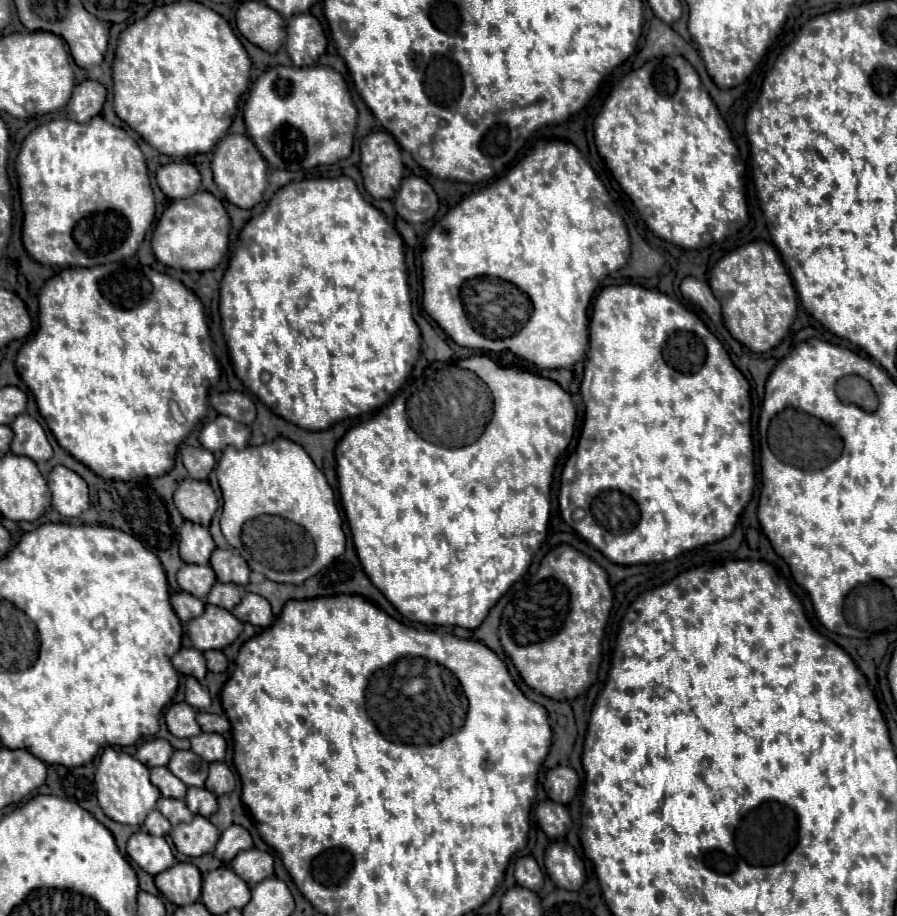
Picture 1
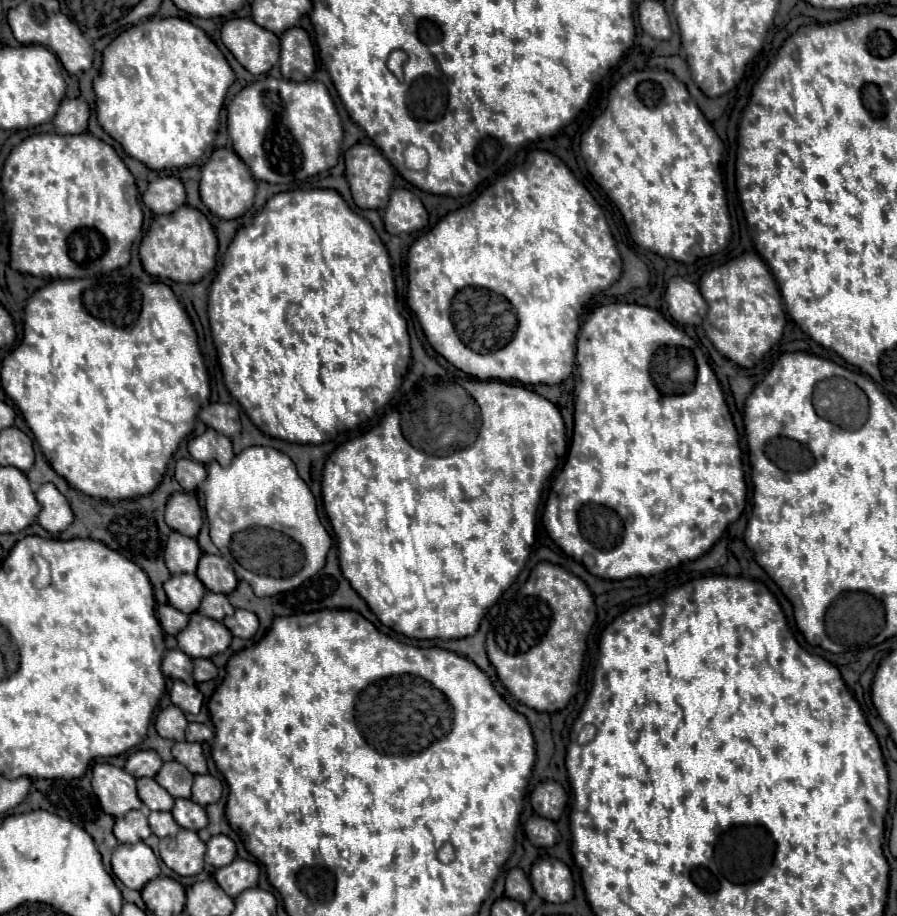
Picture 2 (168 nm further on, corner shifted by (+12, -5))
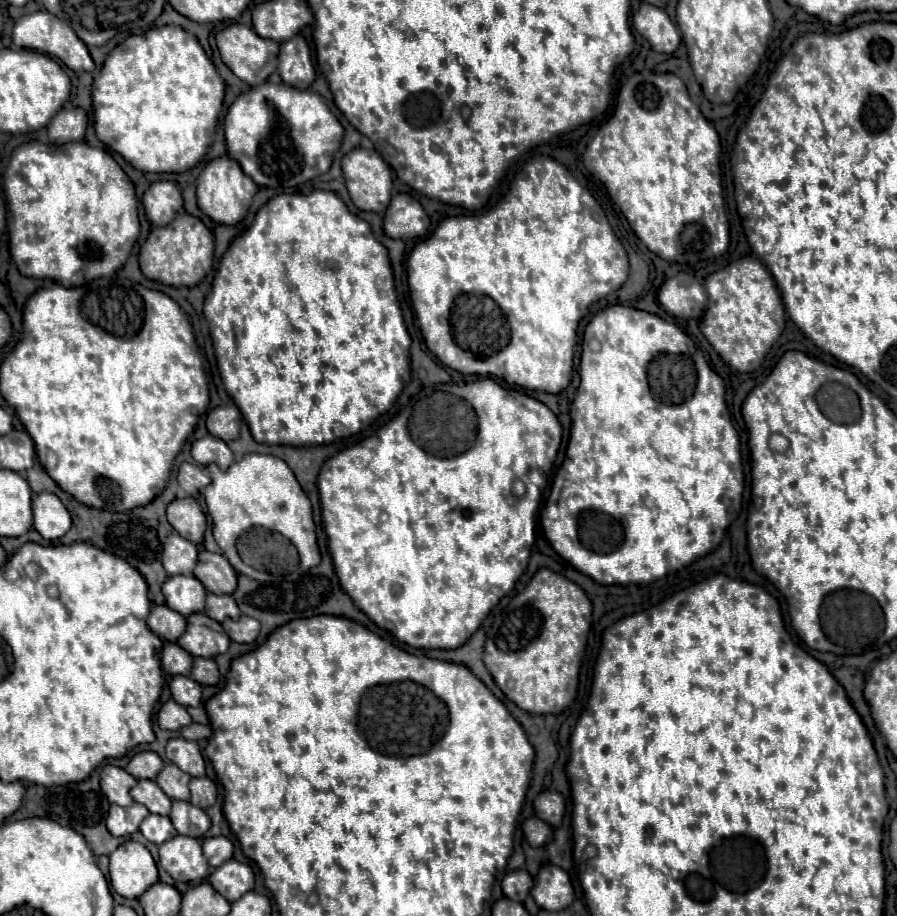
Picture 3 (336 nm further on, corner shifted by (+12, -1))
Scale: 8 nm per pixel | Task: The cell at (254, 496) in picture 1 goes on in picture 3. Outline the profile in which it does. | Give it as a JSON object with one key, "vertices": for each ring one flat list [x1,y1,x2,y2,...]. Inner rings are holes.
{"vertices":[[246,454,228,470,220,470,216,464,210,464,208,474,212,482,208,484,204,496,208,514,212,516,212,532,222,554,230,560,236,572,260,582,282,582,298,580,304,572,320,564,310,500,282,458,270,454]]}

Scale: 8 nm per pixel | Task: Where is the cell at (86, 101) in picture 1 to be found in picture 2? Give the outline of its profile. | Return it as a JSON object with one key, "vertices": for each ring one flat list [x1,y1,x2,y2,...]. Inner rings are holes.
{"vertices":[[66,98,58,108,58,122,54,116,54,130,58,134,82,134,88,128,90,108,84,98]]}

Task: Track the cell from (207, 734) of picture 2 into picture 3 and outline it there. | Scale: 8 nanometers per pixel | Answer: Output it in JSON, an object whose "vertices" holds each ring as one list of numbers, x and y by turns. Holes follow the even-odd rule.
{"vertices":[[188,724,186,728,180,730,184,740,208,740,212,736,212,728,204,726,204,724]]}

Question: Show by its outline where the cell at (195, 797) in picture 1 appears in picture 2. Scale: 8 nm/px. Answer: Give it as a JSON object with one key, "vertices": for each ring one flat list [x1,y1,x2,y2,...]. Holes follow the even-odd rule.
{"vertices":[[176,798,174,808,172,808,172,816,178,822,178,826,188,828,188,830,200,830,208,824,208,814,204,810,204,806,194,804,188,798]]}

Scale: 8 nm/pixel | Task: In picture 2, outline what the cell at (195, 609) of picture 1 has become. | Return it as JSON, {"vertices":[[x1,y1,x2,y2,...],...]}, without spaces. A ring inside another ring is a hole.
{"vertices":[[158,604,156,614,158,614,158,620,160,620,164,632,170,636,176,636,188,624,188,616,184,612,178,612,170,604]]}

